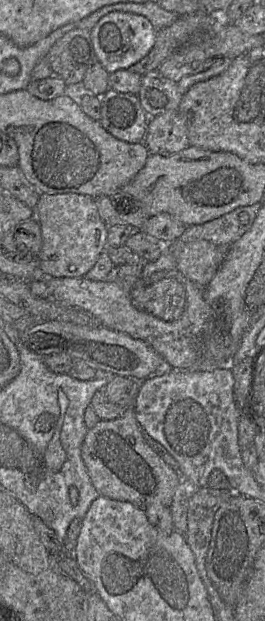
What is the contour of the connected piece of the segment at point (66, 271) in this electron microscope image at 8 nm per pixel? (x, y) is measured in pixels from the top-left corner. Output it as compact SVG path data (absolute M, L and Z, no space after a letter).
M76 193L40 194L34 218L40 225L42 247L37 254L38 266L44 278L84 277L100 254L107 248L108 226L98 213L95 199Z

